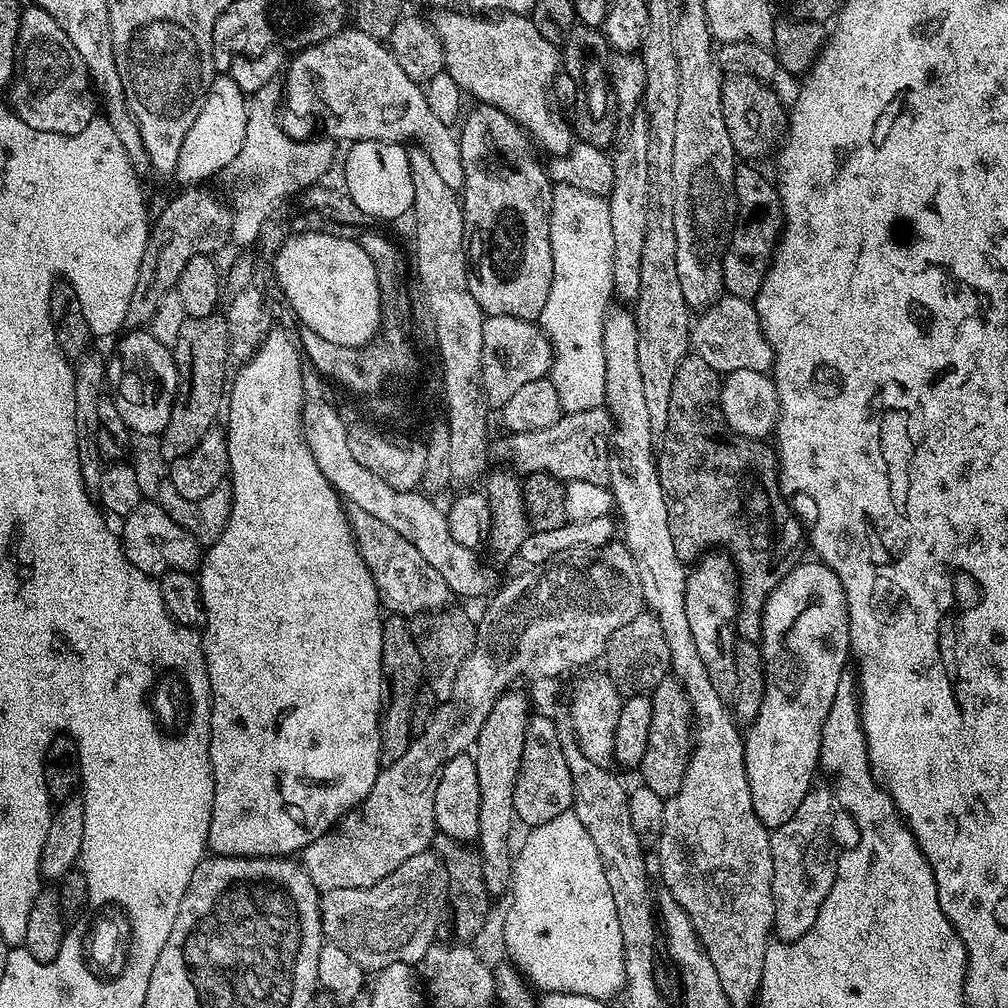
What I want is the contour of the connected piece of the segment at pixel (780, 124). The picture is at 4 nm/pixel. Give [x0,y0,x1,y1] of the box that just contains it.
[722,74,786,162]

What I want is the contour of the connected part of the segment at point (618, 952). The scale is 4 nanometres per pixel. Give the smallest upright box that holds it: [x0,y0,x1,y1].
[504,810,626,1001]

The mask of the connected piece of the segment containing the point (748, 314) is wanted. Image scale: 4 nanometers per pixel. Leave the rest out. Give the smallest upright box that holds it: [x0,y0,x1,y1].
[690,295,772,374]

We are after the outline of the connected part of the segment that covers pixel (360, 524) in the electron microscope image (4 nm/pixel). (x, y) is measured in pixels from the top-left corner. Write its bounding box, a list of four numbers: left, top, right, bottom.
[346,503,454,618]

